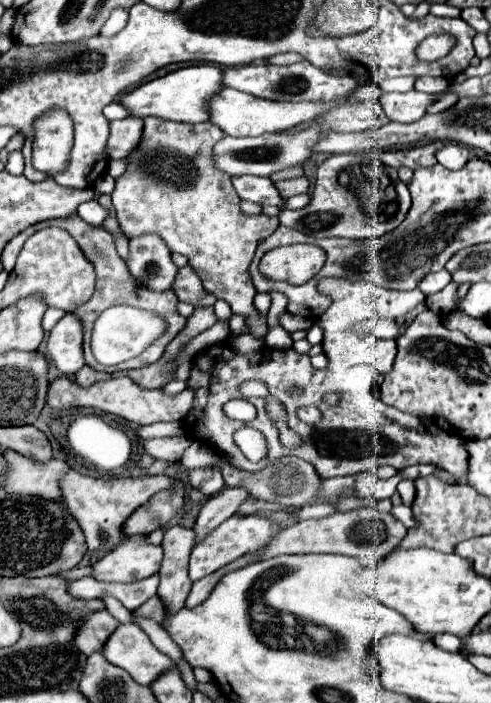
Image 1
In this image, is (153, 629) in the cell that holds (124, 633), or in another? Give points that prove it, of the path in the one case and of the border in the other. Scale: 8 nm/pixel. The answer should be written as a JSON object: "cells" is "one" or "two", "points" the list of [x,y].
{"cells":"two","points":[[136,621],[136,623],[149,635],[151,642],[163,654],[166,654],[176,665]]}

